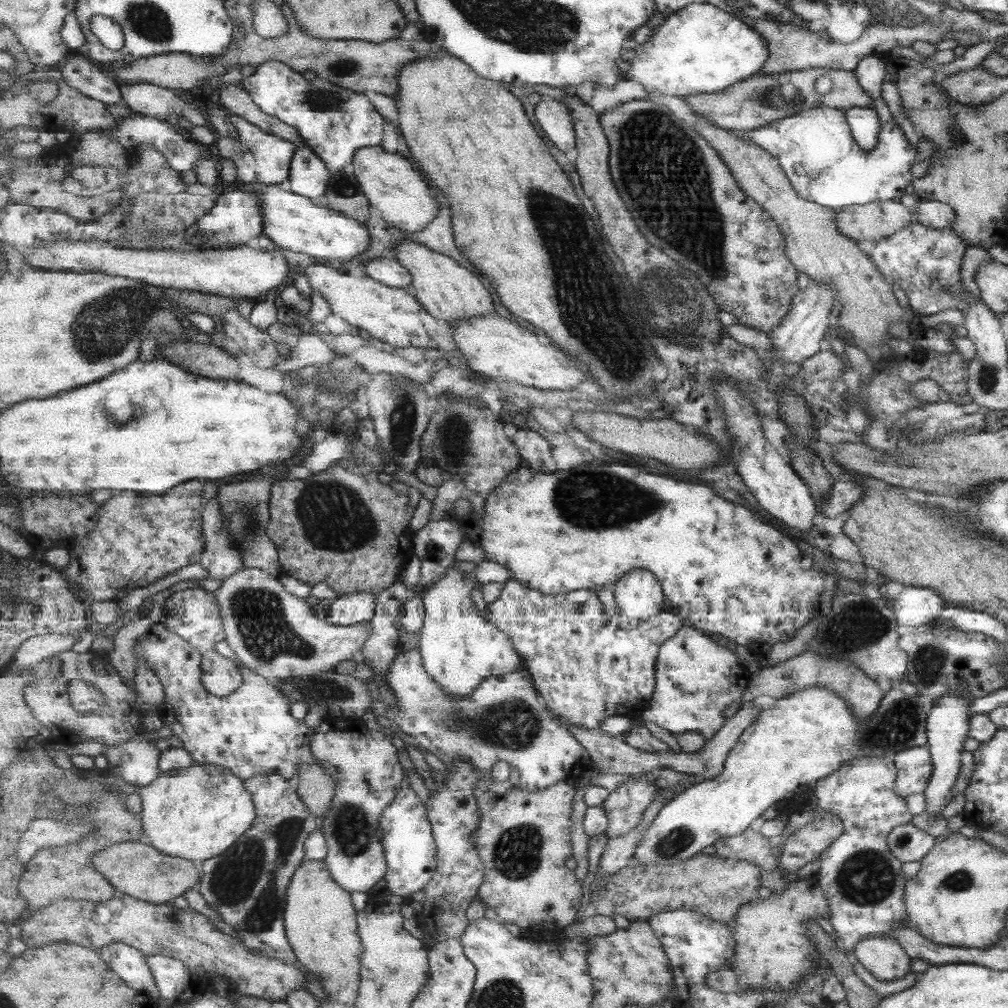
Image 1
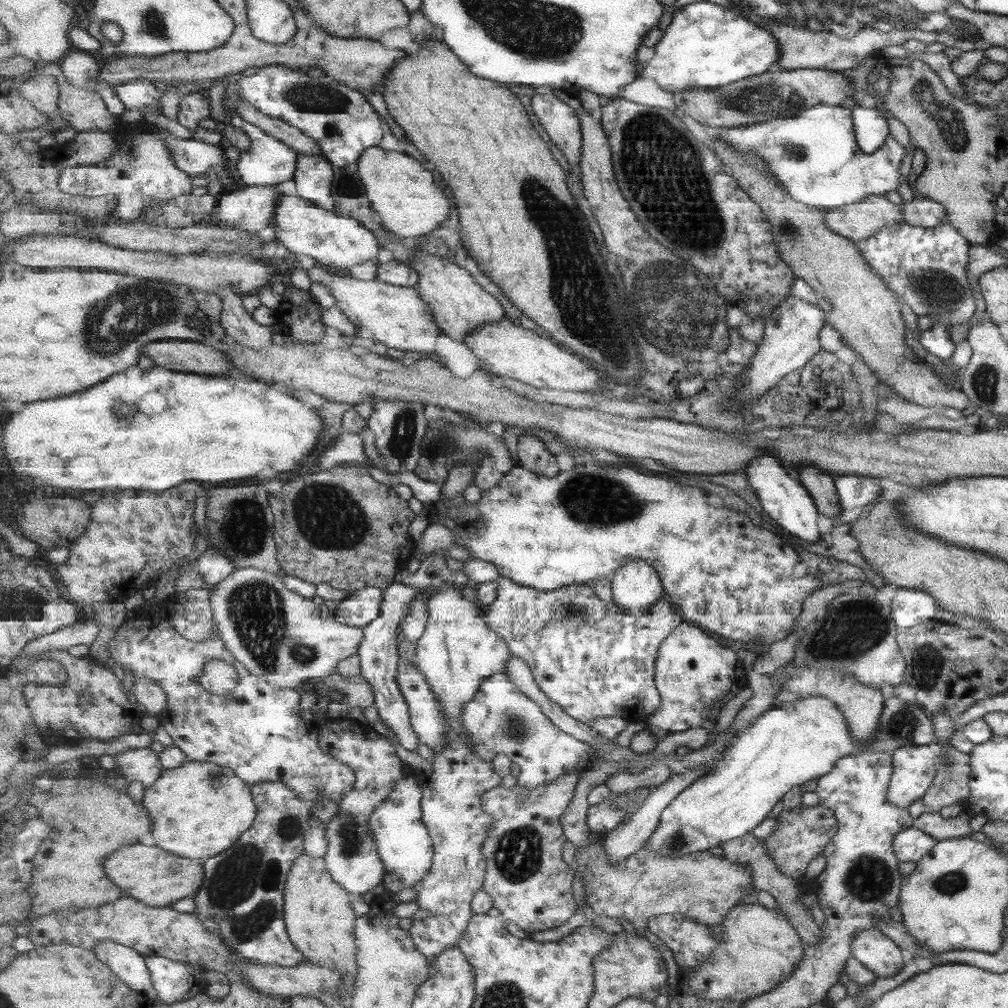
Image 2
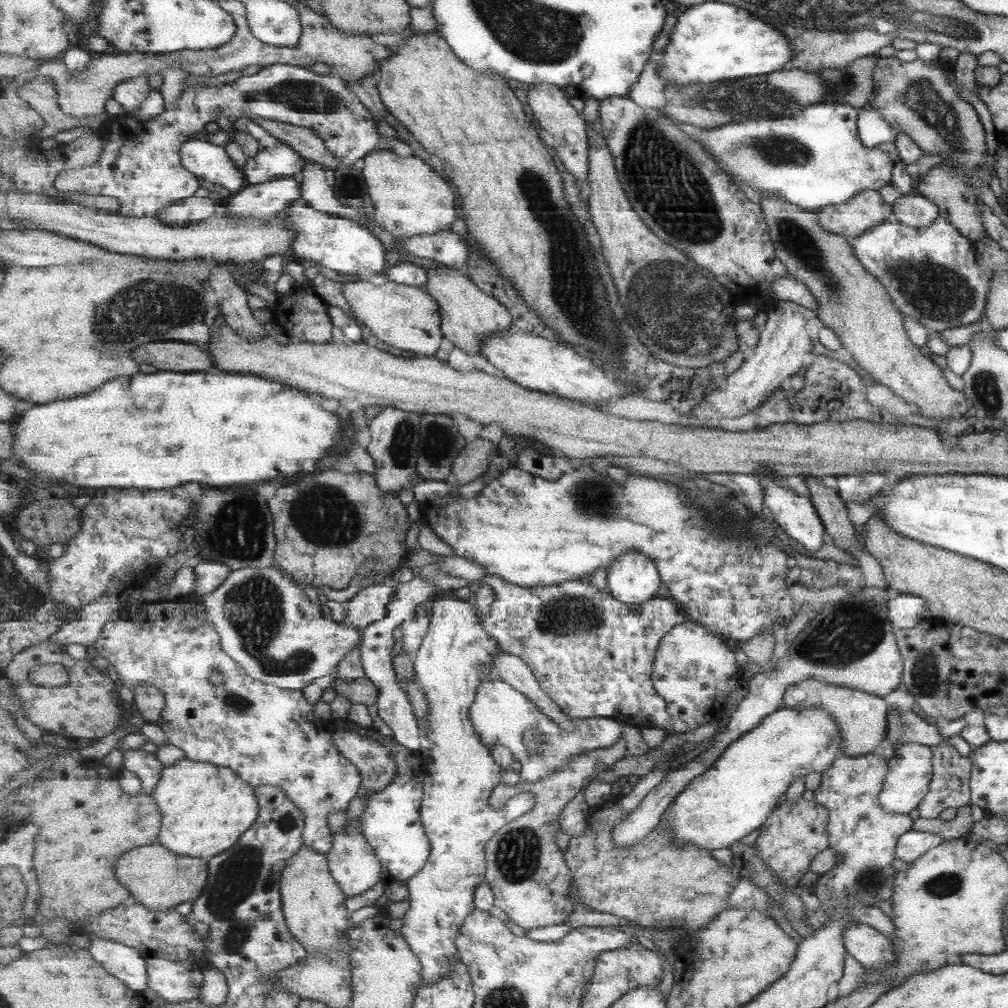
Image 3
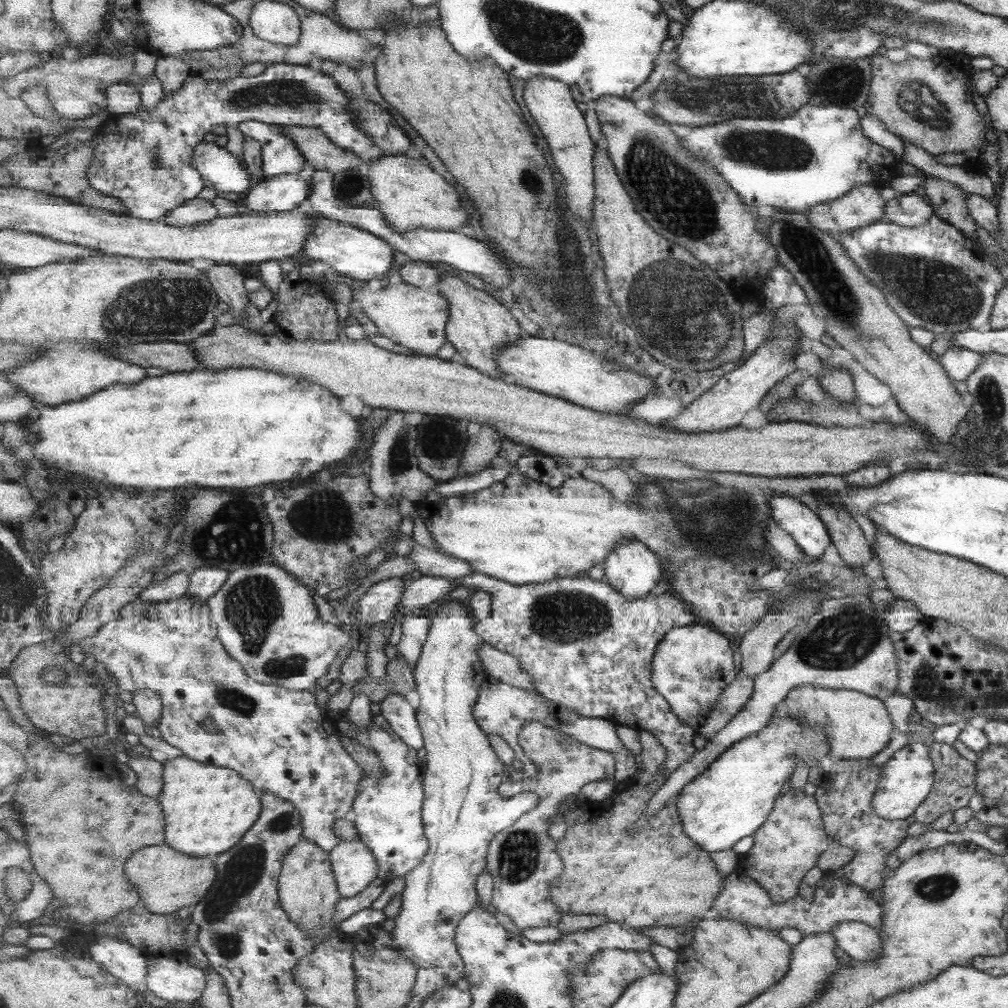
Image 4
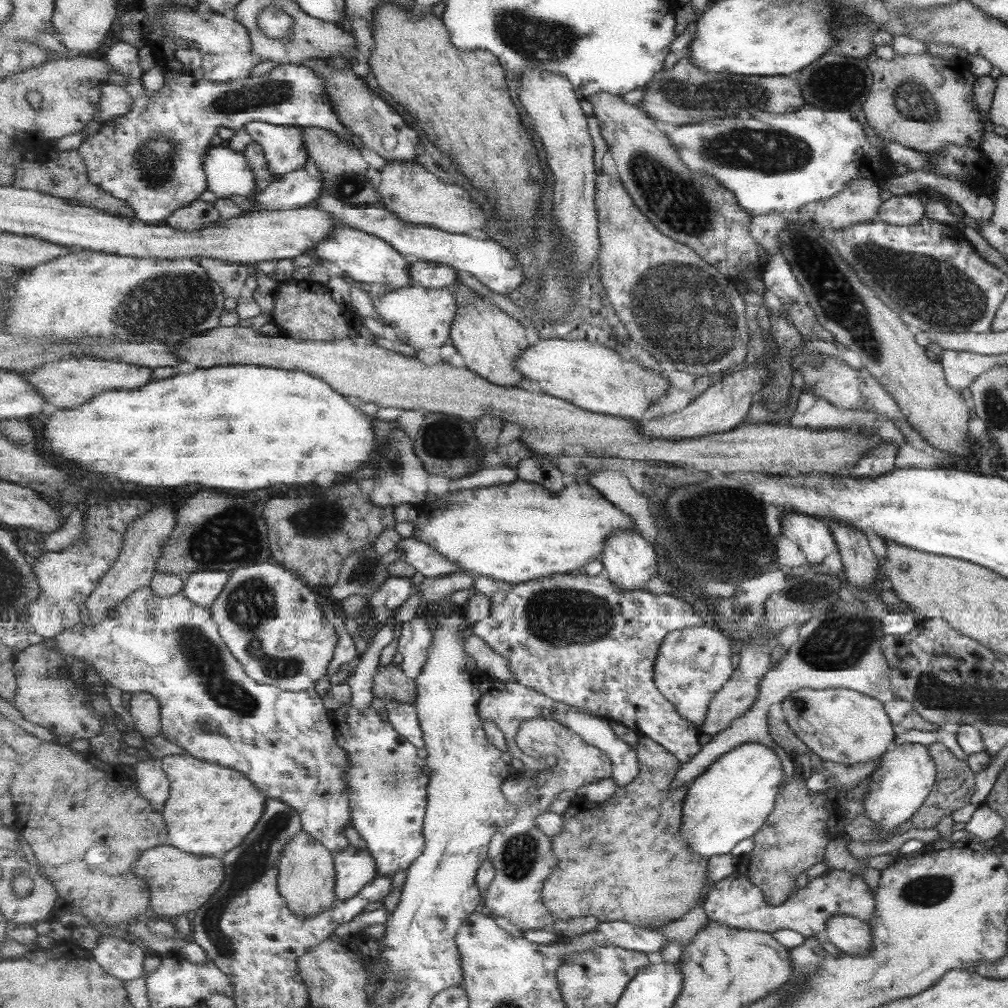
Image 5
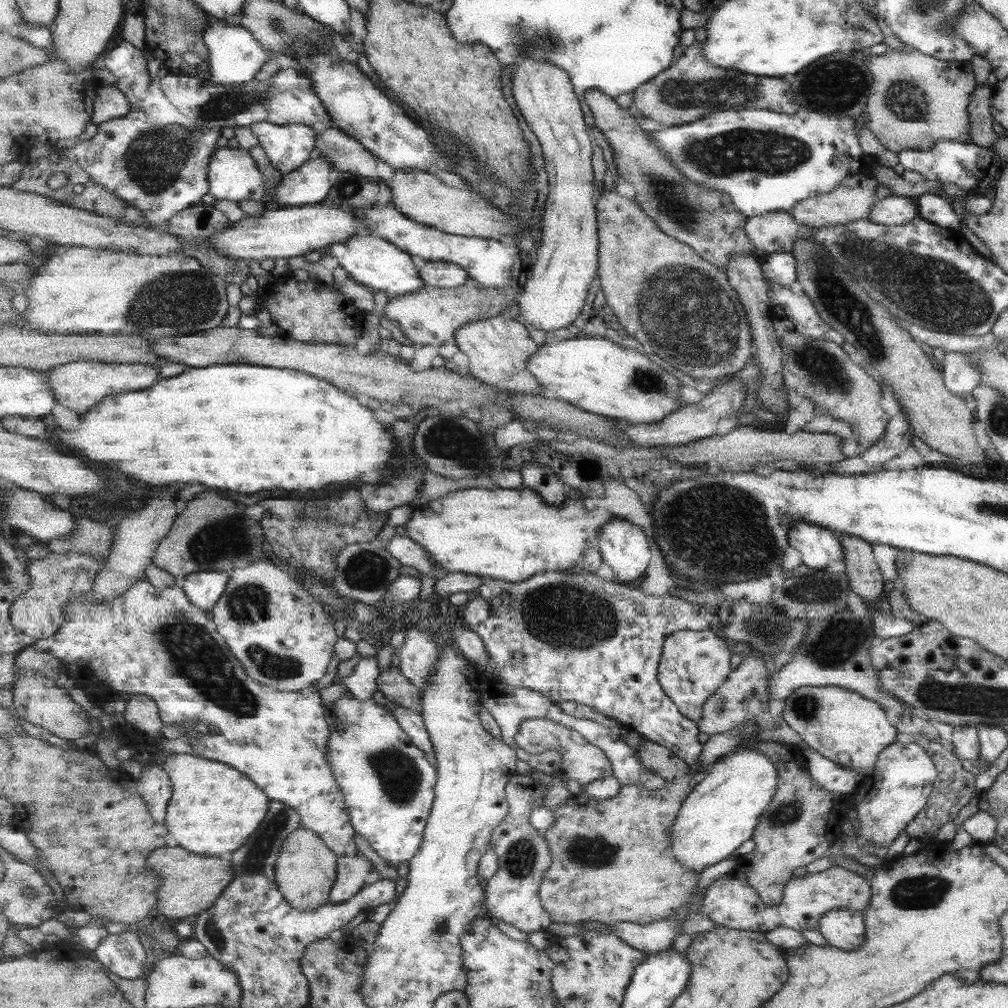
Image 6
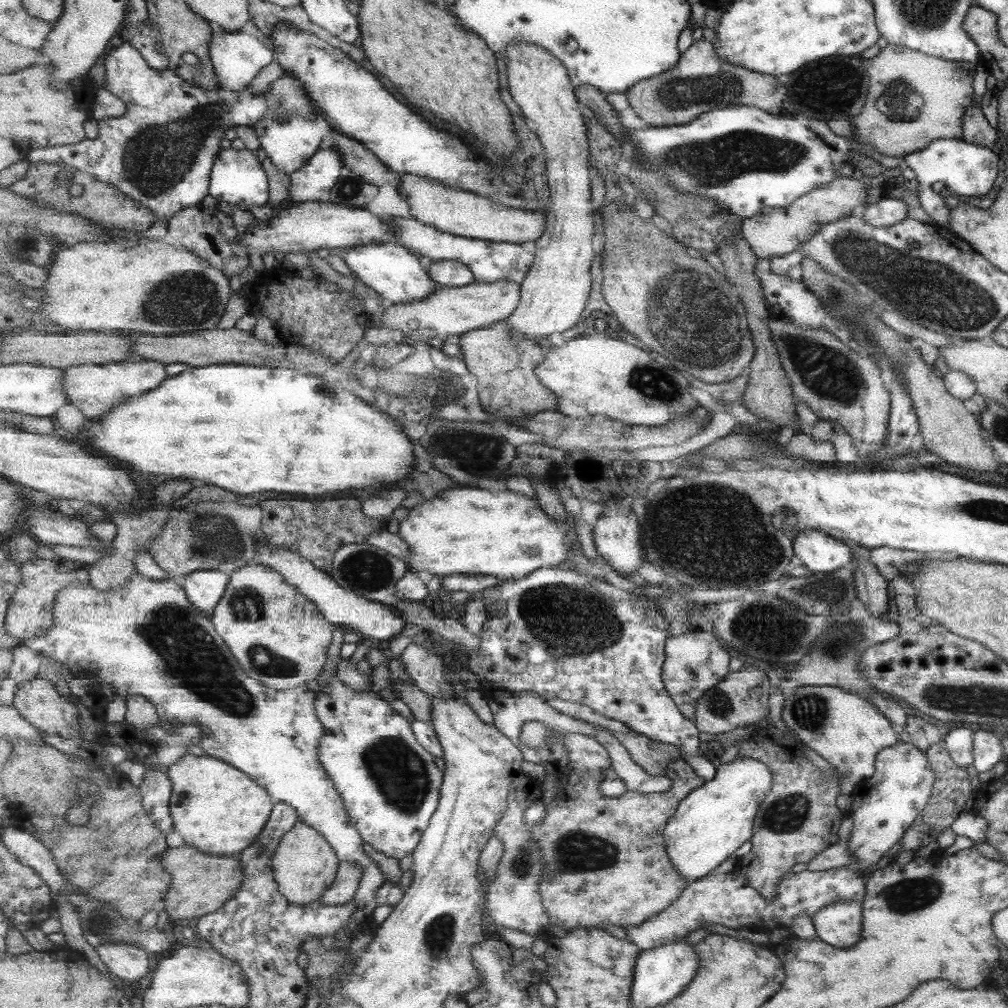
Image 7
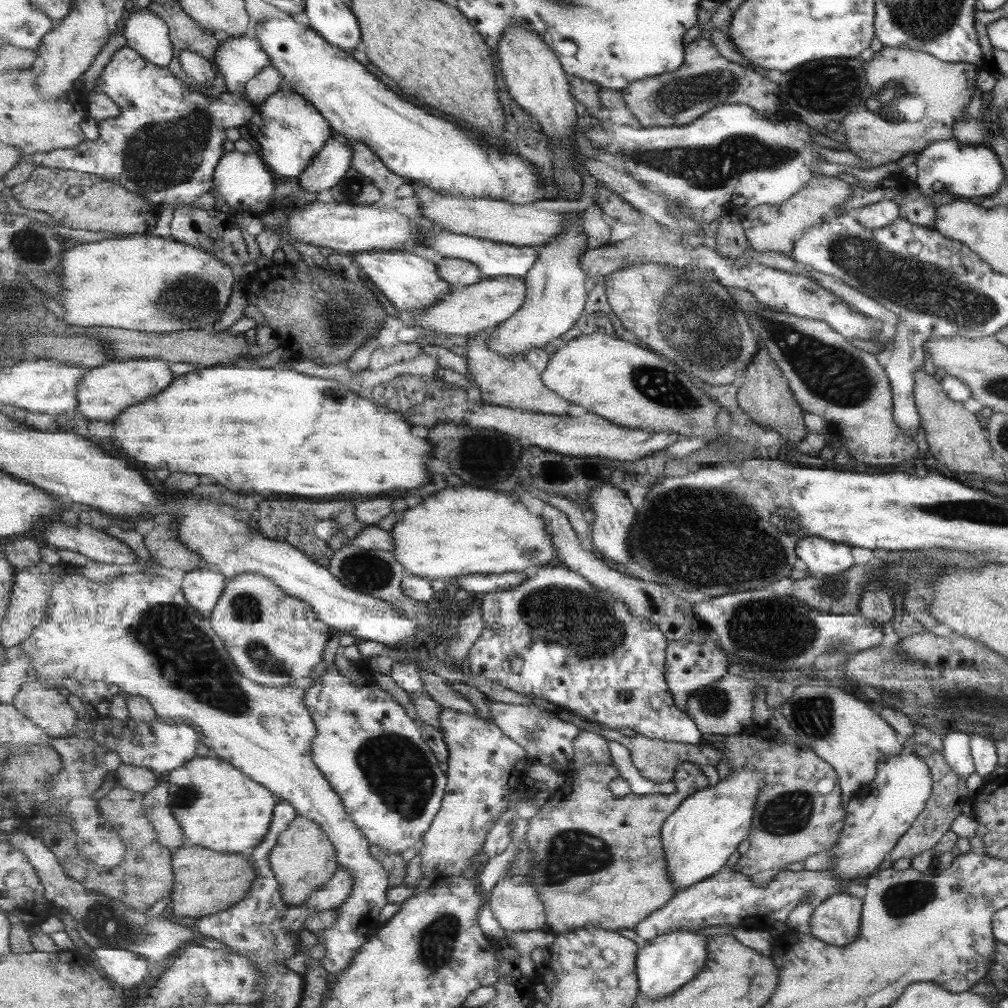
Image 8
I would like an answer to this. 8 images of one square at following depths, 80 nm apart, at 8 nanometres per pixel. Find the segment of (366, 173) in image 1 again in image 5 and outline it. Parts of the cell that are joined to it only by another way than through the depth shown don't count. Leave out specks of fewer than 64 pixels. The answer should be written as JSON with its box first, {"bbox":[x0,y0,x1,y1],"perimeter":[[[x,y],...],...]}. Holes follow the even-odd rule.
{"bbox":[376,161,489,236],"perimeter":[[[388,161],[376,175],[380,181],[381,205],[403,223],[434,227],[453,234],[480,236],[480,231],[485,229],[483,226],[489,222],[487,214],[478,203],[473,202],[469,192],[456,184],[444,184],[441,178],[417,161]]]}

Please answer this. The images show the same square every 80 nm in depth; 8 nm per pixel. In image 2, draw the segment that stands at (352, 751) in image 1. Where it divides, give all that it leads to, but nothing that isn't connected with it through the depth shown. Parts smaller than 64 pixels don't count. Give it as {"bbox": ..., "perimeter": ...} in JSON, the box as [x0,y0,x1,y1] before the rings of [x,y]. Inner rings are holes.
{"bbox":[320,730,405,896],"perimeter":[[[343,730],[341,734],[322,732],[320,747],[325,754],[338,758],[339,761],[355,771],[355,779],[357,779],[355,784],[343,797],[337,814],[325,824],[327,839],[329,840],[329,850],[325,859],[335,882],[338,882],[347,892],[361,896],[377,888],[383,882],[385,874],[387,874],[386,864],[383,862],[382,854],[379,854],[378,846],[375,844],[375,838],[373,838],[374,832],[370,820],[375,811],[394,793],[395,787],[405,776],[405,764],[401,762],[401,758],[398,758],[395,746],[385,736],[379,736],[377,732],[371,732],[371,734],[353,732],[353,730]]]}

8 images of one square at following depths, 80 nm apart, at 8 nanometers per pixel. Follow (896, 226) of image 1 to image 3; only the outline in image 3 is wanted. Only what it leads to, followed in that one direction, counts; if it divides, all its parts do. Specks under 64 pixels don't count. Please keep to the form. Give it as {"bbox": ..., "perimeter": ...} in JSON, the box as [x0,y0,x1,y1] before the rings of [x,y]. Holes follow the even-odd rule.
{"bbox":[815,190,893,239],"perimeter":[[[862,190],[842,205],[829,204],[818,208],[815,216],[823,231],[853,239],[892,220],[893,206],[882,201],[876,190]]]}

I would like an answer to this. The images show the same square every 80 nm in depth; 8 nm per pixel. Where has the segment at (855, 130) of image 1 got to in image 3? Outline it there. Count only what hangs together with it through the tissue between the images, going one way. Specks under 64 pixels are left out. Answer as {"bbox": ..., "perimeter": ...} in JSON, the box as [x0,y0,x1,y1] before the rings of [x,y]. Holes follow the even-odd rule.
{"bbox":[857,110,895,148],"perimeter":[[[857,110],[857,129],[865,147],[873,148],[883,143],[893,143],[895,131],[874,110]]]}

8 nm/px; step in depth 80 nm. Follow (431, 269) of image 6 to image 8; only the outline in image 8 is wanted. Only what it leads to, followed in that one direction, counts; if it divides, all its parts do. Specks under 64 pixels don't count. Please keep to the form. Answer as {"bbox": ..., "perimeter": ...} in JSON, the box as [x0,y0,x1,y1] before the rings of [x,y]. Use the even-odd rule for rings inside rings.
{"bbox":[436,259,481,290],"perimeter":[[[444,259],[436,264],[438,272],[451,285],[451,290],[461,290],[481,282],[481,271],[476,264],[460,259]]]}

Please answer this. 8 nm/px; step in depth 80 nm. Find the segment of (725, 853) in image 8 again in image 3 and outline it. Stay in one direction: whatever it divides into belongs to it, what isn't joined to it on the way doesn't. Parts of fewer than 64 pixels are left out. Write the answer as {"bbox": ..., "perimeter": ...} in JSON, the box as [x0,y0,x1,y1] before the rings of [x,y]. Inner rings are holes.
{"bbox":[664,706,842,850],"perimeter":[[[780,706],[780,708],[765,716],[755,730],[745,734],[739,741],[722,754],[717,765],[709,769],[706,774],[698,776],[689,786],[669,805],[664,814],[664,826],[675,835],[677,845],[695,845],[699,848],[717,850],[730,848],[745,838],[750,832],[761,829],[767,816],[776,807],[775,802],[781,794],[785,794],[787,786],[795,778],[804,778],[811,772],[823,773],[834,763],[842,752],[842,738],[835,720],[821,708],[811,710],[797,710]]]}

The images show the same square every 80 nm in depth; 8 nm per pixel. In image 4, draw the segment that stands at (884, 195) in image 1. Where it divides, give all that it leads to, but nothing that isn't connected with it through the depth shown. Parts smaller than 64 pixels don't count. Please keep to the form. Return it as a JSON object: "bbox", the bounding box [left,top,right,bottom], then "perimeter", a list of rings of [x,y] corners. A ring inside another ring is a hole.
{"bbox":[682,106,898,214],"perimeter":[[[803,106],[795,113],[780,119],[760,119],[753,118],[752,116],[743,116],[743,118],[737,118],[737,120],[729,120],[729,122],[721,122],[721,124],[713,124],[713,126],[705,126],[705,128],[691,128],[691,132],[682,137],[684,145],[694,154],[696,157],[701,157],[703,160],[710,162],[726,179],[730,182],[730,185],[742,196],[742,199],[751,206],[772,206],[777,209],[785,209],[791,211],[793,214],[804,214],[805,210],[815,206],[815,204],[821,204],[822,202],[833,202],[838,200],[850,192],[852,188],[861,186],[863,184],[872,185],[877,188],[883,187],[889,183],[898,174],[898,163],[893,153],[887,150],[885,147],[873,144],[865,139],[865,135],[861,129],[861,118],[855,112],[855,109],[851,107],[843,106]]]}

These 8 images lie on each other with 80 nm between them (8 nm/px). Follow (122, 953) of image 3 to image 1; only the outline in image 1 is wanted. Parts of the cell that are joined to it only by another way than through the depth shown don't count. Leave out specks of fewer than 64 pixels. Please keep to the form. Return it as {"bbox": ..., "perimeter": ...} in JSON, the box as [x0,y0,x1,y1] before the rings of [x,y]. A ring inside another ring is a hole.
{"bbox":[100,943,161,999],"perimeter":[[[115,943],[104,946],[100,954],[131,988],[153,999],[161,997],[148,963],[148,956],[138,948],[125,943]]]}

